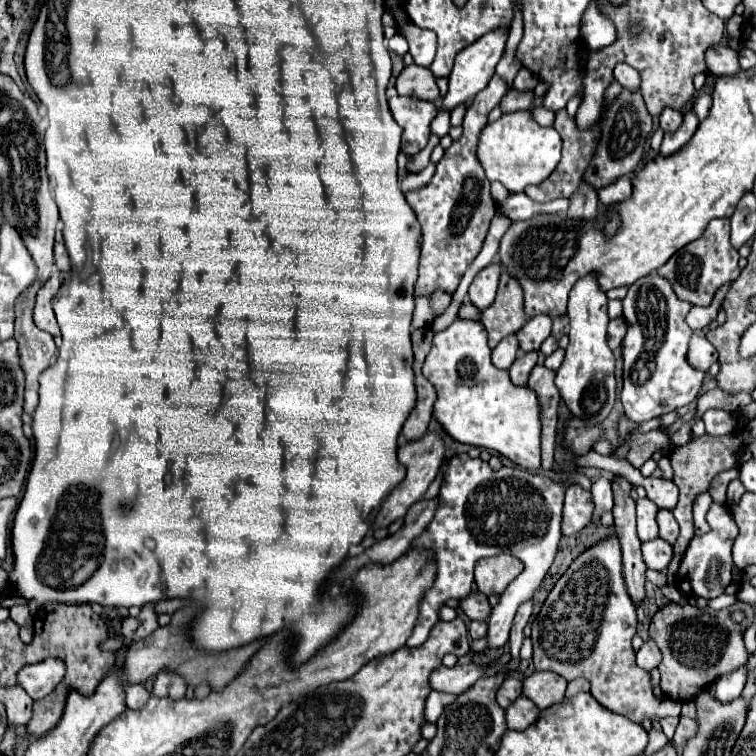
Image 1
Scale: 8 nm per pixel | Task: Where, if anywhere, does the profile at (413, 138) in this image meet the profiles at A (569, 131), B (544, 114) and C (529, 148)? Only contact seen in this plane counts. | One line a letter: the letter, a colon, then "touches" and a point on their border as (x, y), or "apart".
A: apart
B: apart
C: apart

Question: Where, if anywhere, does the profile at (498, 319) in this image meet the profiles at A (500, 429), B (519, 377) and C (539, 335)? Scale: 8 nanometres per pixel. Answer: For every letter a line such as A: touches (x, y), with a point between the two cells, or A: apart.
A: touches (486, 333)
B: apart
C: touches (521, 327)

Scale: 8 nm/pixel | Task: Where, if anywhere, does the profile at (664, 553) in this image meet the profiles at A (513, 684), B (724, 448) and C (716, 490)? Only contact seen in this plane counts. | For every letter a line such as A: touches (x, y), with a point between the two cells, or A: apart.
A: apart
B: touches (672, 556)
C: apart

